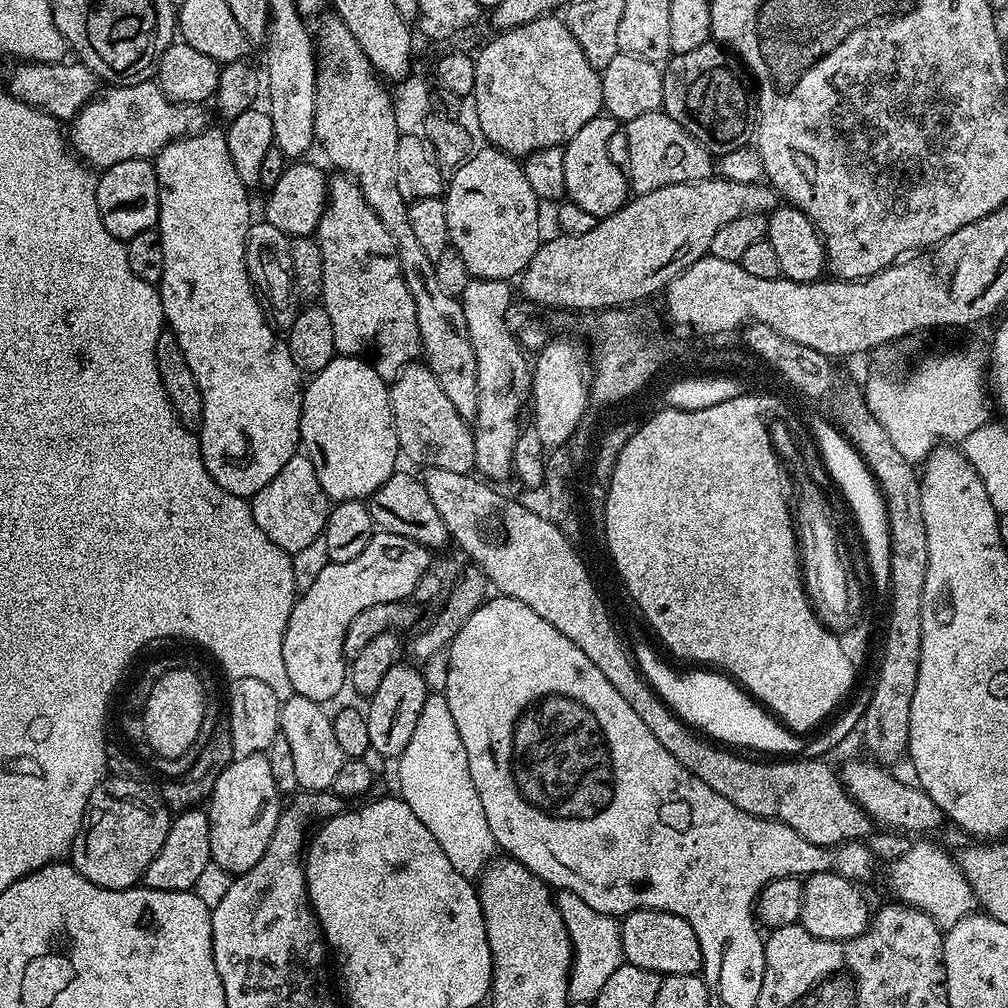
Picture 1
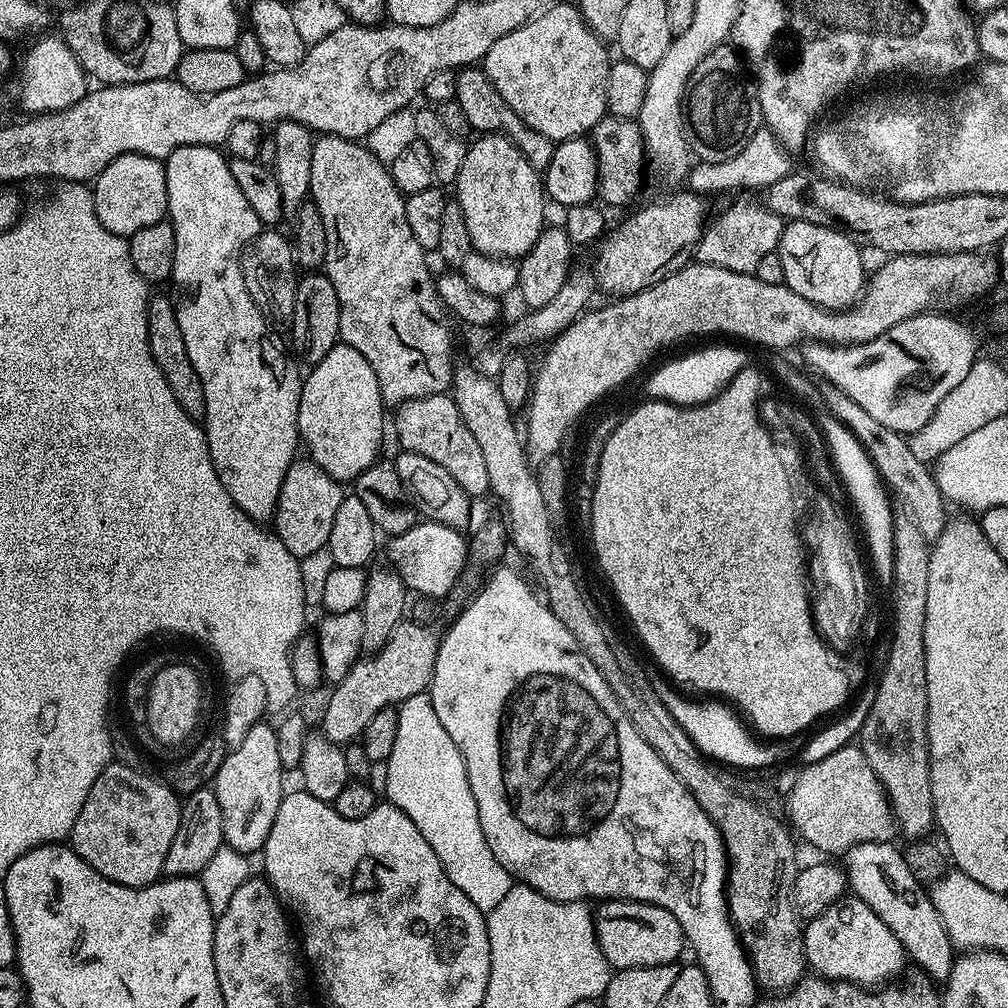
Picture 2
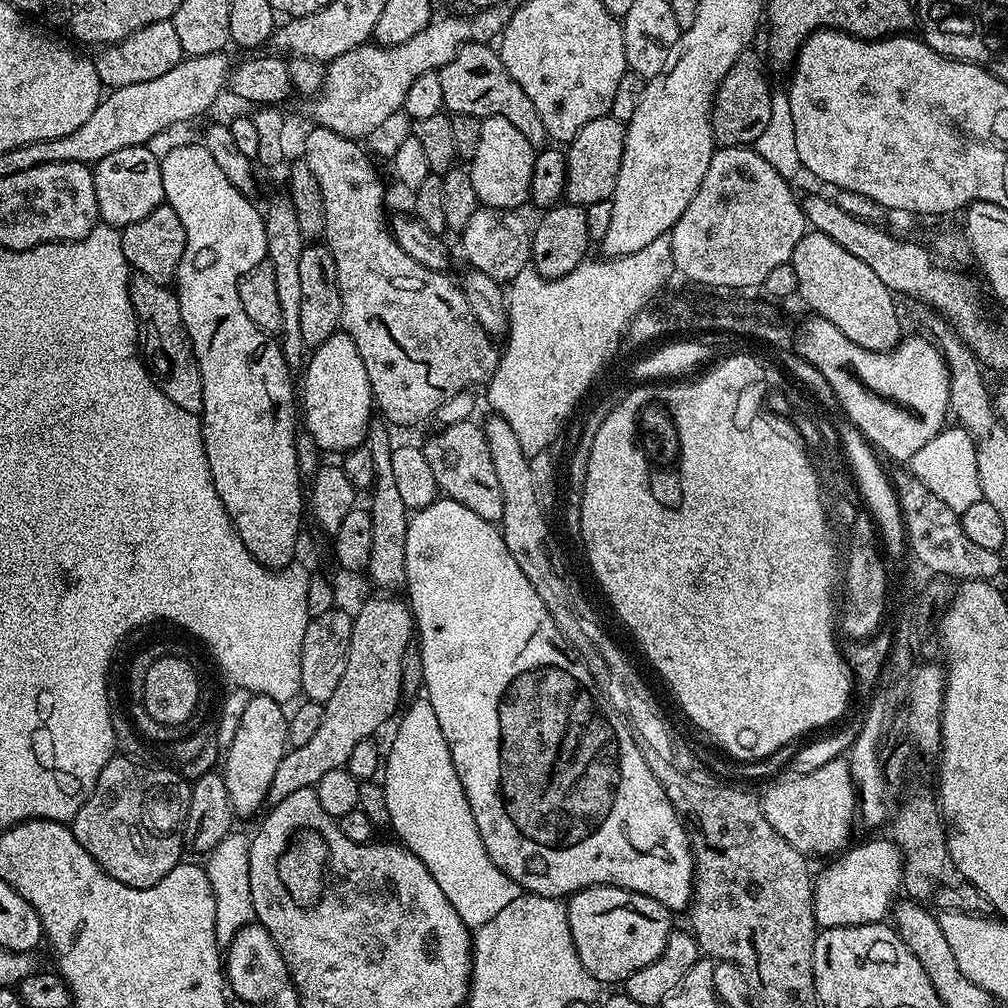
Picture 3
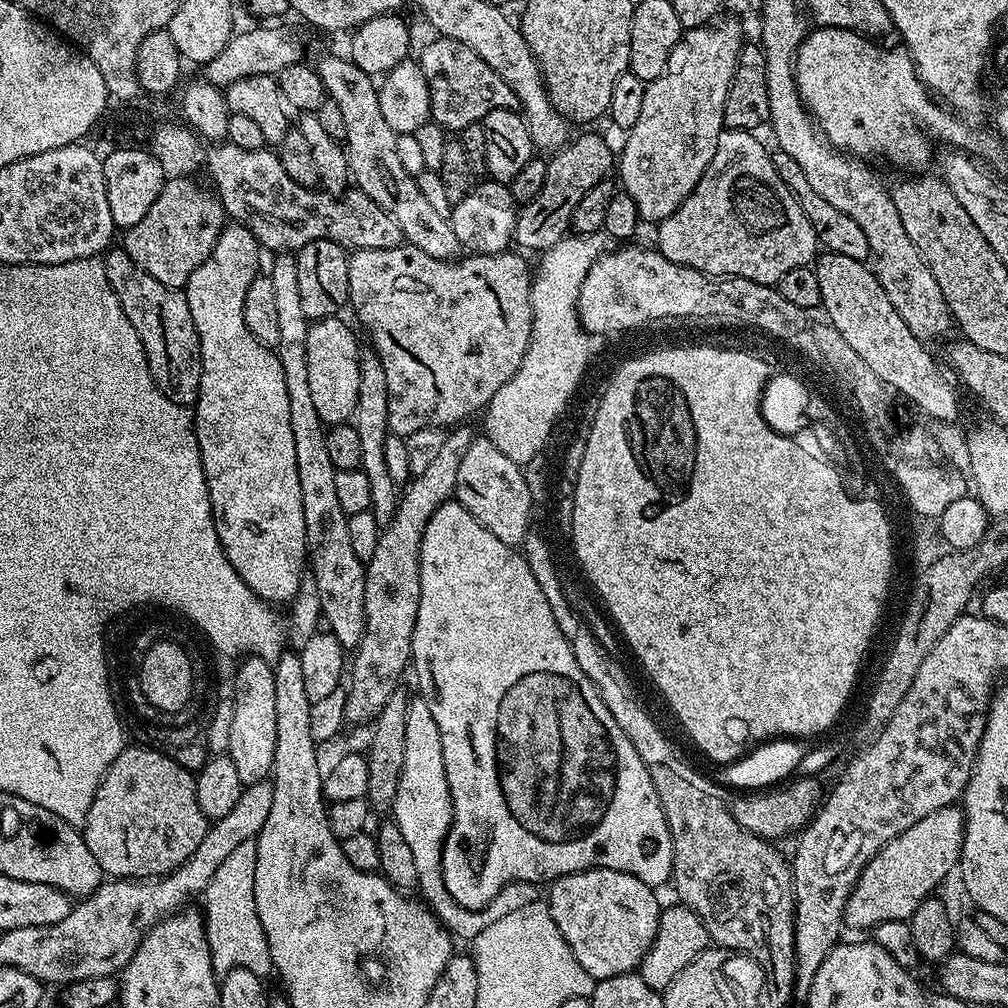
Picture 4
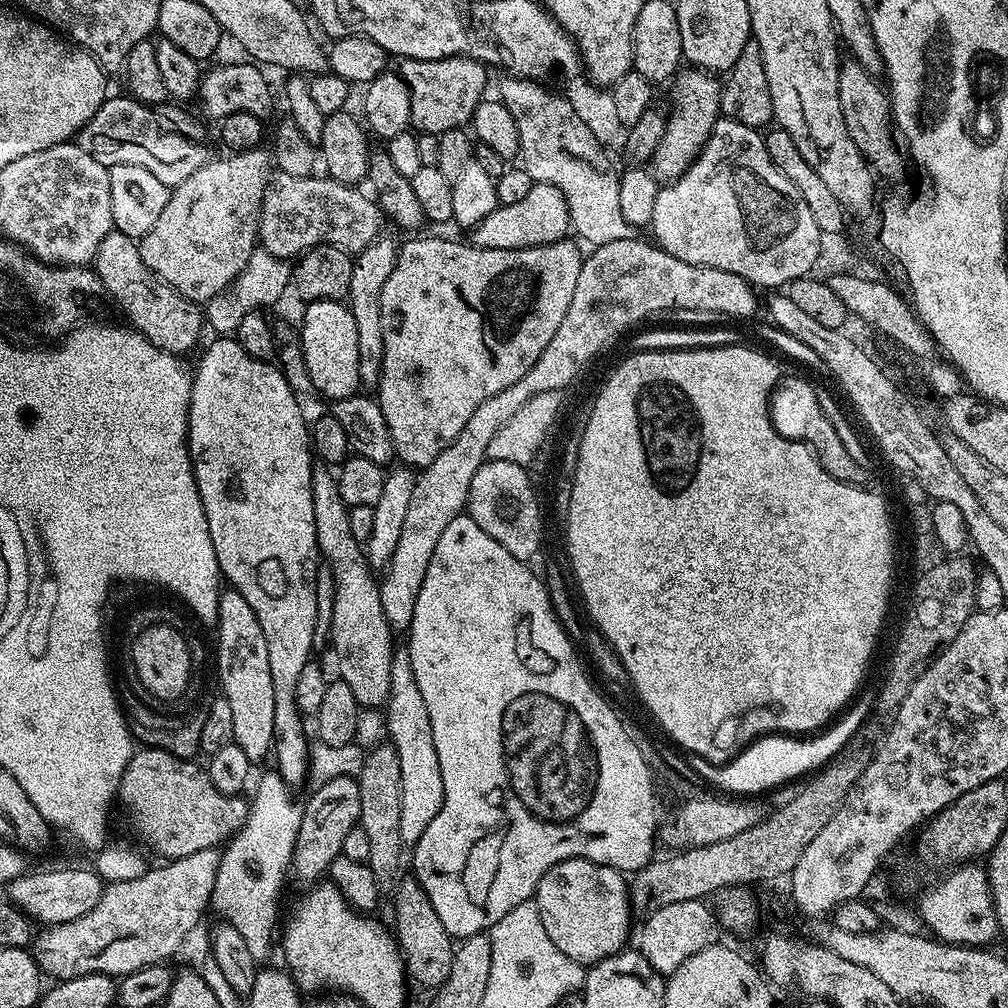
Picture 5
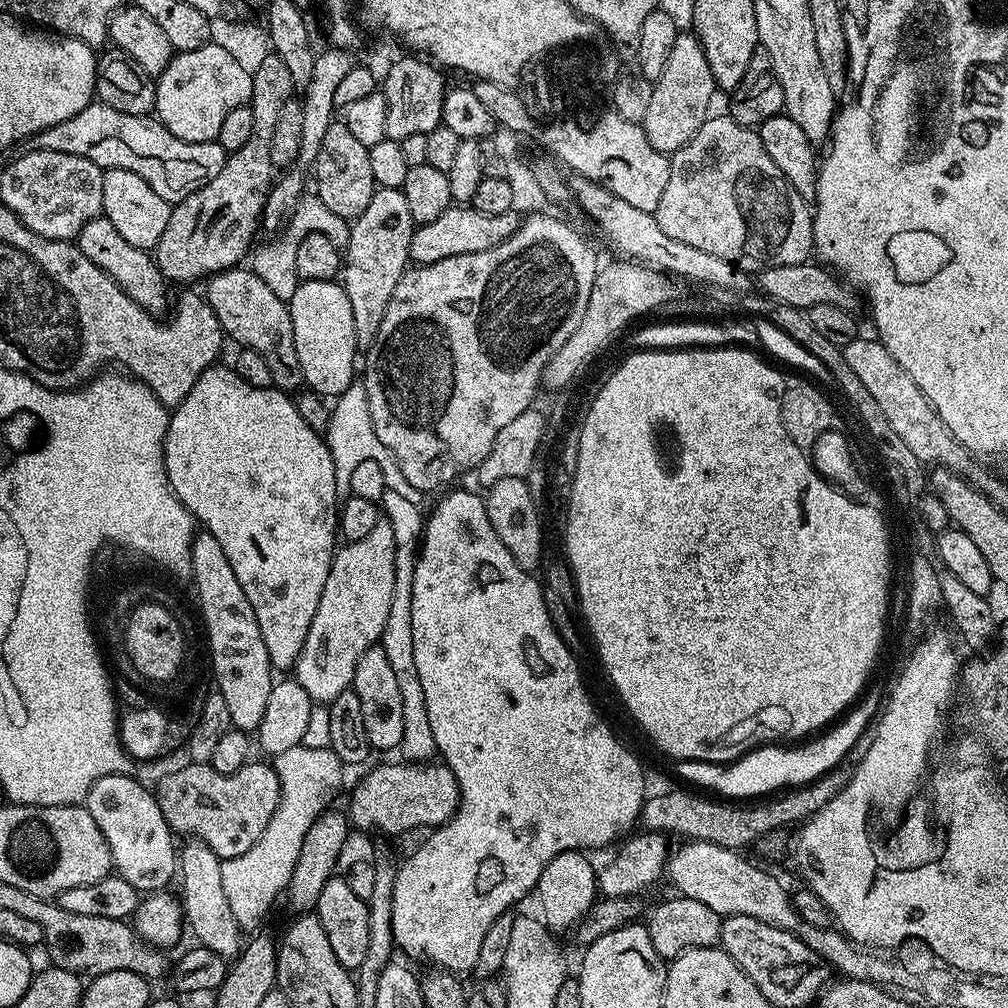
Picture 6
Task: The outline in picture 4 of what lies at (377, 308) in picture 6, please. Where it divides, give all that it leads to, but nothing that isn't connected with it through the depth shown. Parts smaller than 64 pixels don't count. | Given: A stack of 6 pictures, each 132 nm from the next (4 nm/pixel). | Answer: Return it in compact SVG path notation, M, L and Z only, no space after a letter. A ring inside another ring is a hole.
M370 346L360 348L358 354L358 402L354 406L351 423L358 430L358 438L362 441L362 462L360 468L370 478L371 512L381 526L392 520L396 507L400 504L401 489L390 478L386 466L386 450L384 443L390 435L388 431L388 415L390 414L390 390L386 386L386 369L382 366L382 358Z

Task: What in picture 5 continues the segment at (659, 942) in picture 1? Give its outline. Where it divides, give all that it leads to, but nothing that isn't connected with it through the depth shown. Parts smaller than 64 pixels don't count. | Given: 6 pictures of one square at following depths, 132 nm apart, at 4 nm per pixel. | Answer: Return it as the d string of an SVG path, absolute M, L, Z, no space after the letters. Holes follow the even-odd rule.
M567 860L558 862L542 878L536 887L534 903L538 906L538 914L542 918L542 927L550 937L550 942L566 954L566 958L574 958L574 962L591 966L602 958L610 958L616 952L625 951L628 931L632 928L634 917L632 906L628 902L629 881L625 873L619 872L605 864L595 864L589 860Z

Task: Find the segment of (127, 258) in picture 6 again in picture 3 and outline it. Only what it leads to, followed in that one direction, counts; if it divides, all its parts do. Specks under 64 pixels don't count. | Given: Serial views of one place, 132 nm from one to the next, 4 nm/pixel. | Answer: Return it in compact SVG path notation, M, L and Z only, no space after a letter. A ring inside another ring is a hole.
M136 274L128 281L128 293L134 306L134 314L140 321L142 356L152 373L152 379L162 390L162 394L166 394L166 398L174 402L174 406L200 416L204 410L202 374L198 358L194 354L194 346L190 342L190 334L182 322L182 306L175 291L167 284L159 284Z

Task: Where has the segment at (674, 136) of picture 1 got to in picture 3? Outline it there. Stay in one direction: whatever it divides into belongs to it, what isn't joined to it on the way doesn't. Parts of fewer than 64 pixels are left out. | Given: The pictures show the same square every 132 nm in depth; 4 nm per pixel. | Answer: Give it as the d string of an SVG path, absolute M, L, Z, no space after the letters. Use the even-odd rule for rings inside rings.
M610 114L602 118L594 118L578 130L576 137L566 148L566 182L563 199L570 204L587 206L594 202L612 199L612 191L616 189L618 170L624 153L624 133L626 124L623 120L615 120Z

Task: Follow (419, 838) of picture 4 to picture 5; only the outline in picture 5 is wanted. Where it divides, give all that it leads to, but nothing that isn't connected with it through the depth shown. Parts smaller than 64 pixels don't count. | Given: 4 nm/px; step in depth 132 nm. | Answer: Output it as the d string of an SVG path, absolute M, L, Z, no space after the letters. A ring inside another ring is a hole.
M404 646L397 647L392 653L388 710L390 742L398 750L398 763L402 766L402 838L405 845L412 846L418 838L422 838L422 830L430 826L434 814L438 814L444 805L444 787L438 750L434 750L434 738L428 730L430 710L426 710L426 701L422 698L422 690L418 690L418 682L414 682L414 670Z

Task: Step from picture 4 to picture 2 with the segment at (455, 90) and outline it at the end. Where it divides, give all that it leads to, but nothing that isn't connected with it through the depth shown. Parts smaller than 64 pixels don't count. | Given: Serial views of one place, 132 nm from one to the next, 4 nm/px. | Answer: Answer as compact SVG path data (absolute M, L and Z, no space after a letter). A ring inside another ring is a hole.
M469 66L456 72L455 100L458 106L462 106L462 114L466 114L469 129L477 128L477 133L480 134L499 134L510 138L510 142L514 142L514 146L518 146L518 150L526 154L530 166L537 170L550 166L550 158L554 158L557 141L546 138L546 134L538 134L538 130L526 126L526 122L522 122L522 118L518 118L518 114L514 114L514 110L508 108L506 98L498 94L498 90L484 73L483 67Z

